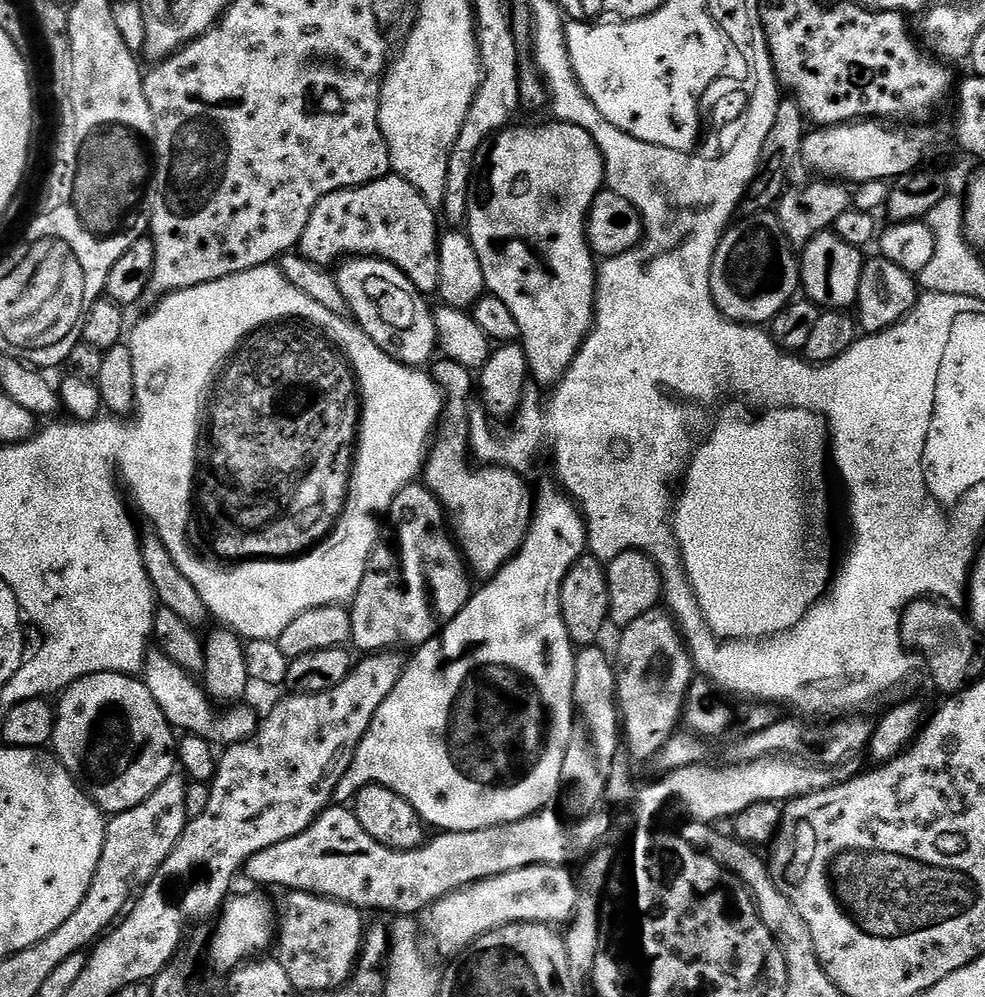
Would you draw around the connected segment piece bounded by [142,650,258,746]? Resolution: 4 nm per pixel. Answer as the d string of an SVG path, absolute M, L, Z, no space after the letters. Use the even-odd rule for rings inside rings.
M158 650L149 651L144 657L144 671L142 673L144 685L154 694L154 702L158 702L158 710L166 714L173 729L189 736L200 736L212 746L227 746L249 740L256 732L258 715L248 702L237 702L221 710L210 699L204 690L203 683L193 673L182 670L166 654Z

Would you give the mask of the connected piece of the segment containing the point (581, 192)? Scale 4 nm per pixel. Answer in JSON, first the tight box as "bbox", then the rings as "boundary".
{"bbox":[466,124,605,386],"boundary":[[[536,124],[533,128],[516,128],[509,126],[503,132],[497,132],[494,139],[487,145],[488,161],[481,163],[478,168],[478,175],[475,177],[471,193],[468,197],[468,218],[466,231],[472,239],[474,250],[478,250],[478,262],[482,262],[482,274],[484,275],[484,287],[491,295],[502,298],[514,314],[514,322],[518,322],[520,331],[519,343],[524,345],[524,353],[528,359],[528,371],[533,381],[540,384],[554,386],[564,377],[573,358],[579,351],[588,332],[591,331],[595,315],[595,284],[598,271],[597,261],[594,253],[588,247],[586,237],[587,212],[592,205],[594,198],[605,187],[604,182],[604,159],[598,150],[592,136],[586,134],[577,124]]]}

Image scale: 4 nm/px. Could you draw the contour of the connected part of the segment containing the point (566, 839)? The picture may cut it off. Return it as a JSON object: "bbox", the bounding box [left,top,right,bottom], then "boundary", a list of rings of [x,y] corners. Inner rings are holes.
{"bbox":[242,806,612,918],"boundary":[[[329,806],[309,828],[302,830],[302,834],[286,838],[282,842],[274,842],[274,846],[266,846],[266,850],[258,850],[258,854],[248,859],[242,872],[256,884],[273,884],[274,887],[280,888],[279,890],[309,892],[361,910],[373,908],[376,912],[393,912],[392,916],[396,918],[412,918],[446,894],[489,880],[498,874],[510,874],[510,870],[522,870],[535,864],[575,865],[591,856],[607,841],[604,839],[612,828],[612,820],[608,816],[603,816],[603,811],[597,810],[577,819],[572,822],[576,824],[570,825],[569,828],[564,825],[563,818],[552,811],[536,812],[518,822],[499,824],[473,832],[440,832],[433,840],[432,837],[425,839],[417,848],[394,850],[390,846],[382,846],[382,842],[374,842],[374,838],[370,838],[370,834],[362,830],[351,807]]]}

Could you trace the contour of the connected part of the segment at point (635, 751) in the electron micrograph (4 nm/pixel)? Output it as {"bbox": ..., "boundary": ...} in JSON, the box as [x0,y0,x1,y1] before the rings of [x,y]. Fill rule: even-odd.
{"bbox":[614,610,694,762],"boundary":[[[653,610],[642,614],[642,618],[634,618],[634,622],[626,625],[619,635],[616,656],[614,652],[614,667],[616,702],[622,717],[622,736],[626,741],[626,748],[628,744],[627,755],[633,761],[650,762],[654,754],[658,754],[662,746],[666,745],[681,727],[686,694],[694,679],[692,655],[688,652],[688,645],[684,643],[675,619],[664,610]]]}

